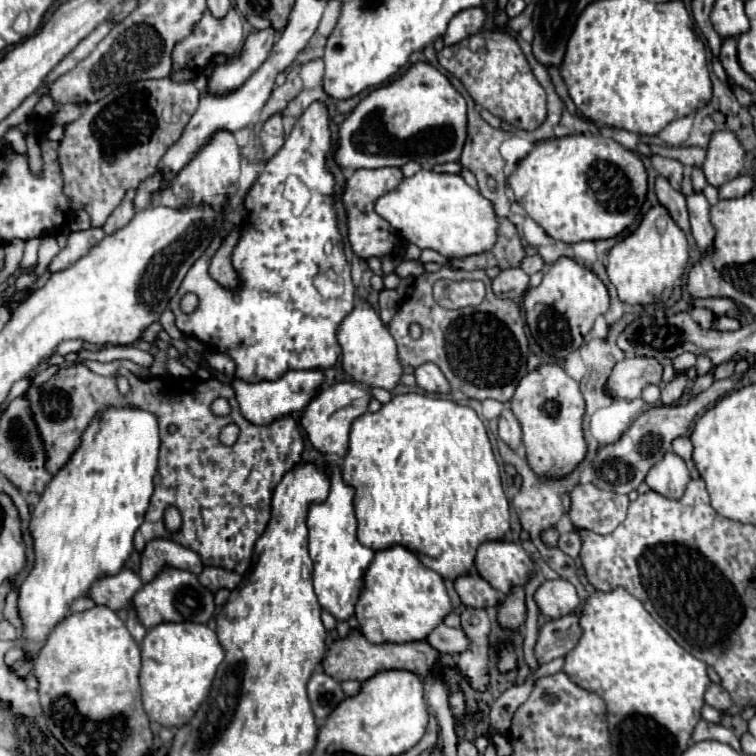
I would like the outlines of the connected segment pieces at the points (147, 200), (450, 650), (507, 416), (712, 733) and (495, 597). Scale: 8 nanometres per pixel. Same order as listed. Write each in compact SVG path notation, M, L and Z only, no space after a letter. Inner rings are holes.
M155 172L153 176L149 176L139 188L137 188L137 196L135 196L135 208L147 208L153 202L153 196L157 192L157 188L161 186L161 174Z
M439 624L429 636L427 642L437 648L441 654L459 656L463 650L469 648L469 638L461 628L449 628L445 624Z
M509 408L503 410L503 414L499 418L499 438L511 450L517 450L519 444L521 444L521 426L519 426L519 422L515 420L515 416L513 416L513 412Z
M701 720L693 732L693 742L703 742L703 740L717 740L731 744L733 748L739 748L739 738L729 728L719 724L709 724L705 720Z
M471 572L467 576L461 576L455 580L455 590L465 606L475 608L495 608L501 600L501 594L491 588L489 582L485 582L477 572Z

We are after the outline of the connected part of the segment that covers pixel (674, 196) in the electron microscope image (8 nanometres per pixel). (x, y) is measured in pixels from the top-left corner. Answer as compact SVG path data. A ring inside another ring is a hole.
M657 176L657 182L655 182L655 192L657 192L657 198L659 198L659 204L663 208L669 210L671 218L675 220L675 224L683 230L683 232L689 232L689 214L687 214L687 204L685 204L685 196L677 190L673 190L667 180L663 180L663 176Z

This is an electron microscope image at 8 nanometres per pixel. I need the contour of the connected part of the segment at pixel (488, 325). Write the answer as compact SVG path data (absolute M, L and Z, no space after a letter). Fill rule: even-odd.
M443 268L435 274L423 274L415 280L415 292L407 298L393 320L389 322L389 332L397 340L399 360L403 366L421 366L425 362L433 362L441 368L445 378L449 380L453 390L463 392L467 398L475 400L499 400L509 402L519 380L527 374L527 336L525 322L521 318L519 304L513 300L495 298L491 290L491 280L485 270L465 272ZM439 278L447 280L481 280L487 286L485 300L475 308L461 310L445 310L441 308L431 294L433 282ZM419 324L421 336L411 340L409 326Z

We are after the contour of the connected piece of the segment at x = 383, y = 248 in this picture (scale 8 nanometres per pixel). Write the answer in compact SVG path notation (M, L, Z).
M361 168L361 170L355 170L353 176L347 180L345 192L343 192L343 202L349 212L349 224L347 224L349 242L351 242L353 252L361 260L369 260L373 256L375 258L391 256L391 254L397 254L397 250L403 246L401 234L395 228L391 228L391 224L375 212L375 200L377 200L375 190L393 190L401 180L403 180L401 168L377 168L377 170Z

